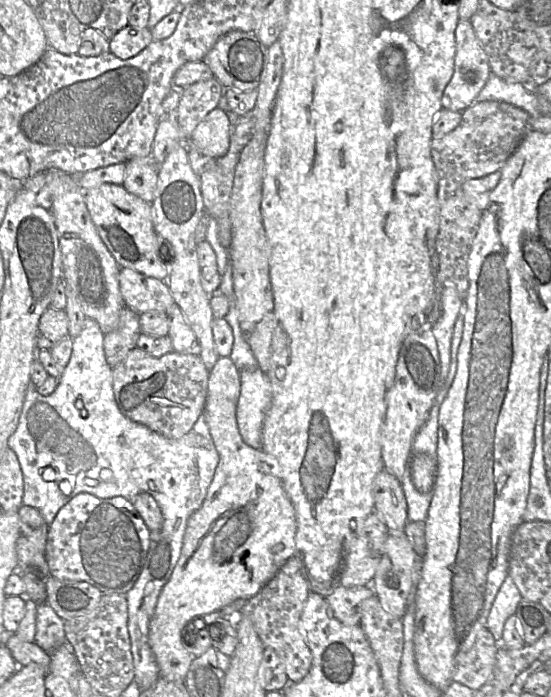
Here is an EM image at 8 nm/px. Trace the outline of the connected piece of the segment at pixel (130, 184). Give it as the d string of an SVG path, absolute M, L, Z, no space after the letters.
M133 158L126 163L122 186L142 200L152 203L158 180L158 166L148 158Z

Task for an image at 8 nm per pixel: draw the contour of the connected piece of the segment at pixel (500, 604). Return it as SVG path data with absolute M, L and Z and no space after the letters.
M507 575L495 597L486 622L486 628L496 641L502 639L506 620L515 614L517 606L522 600L523 597L512 577Z

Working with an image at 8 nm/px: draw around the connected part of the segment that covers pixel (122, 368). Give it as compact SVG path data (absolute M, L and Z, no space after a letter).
M136 347L112 369L112 386L117 406L125 417L147 426L166 438L178 439L191 430L204 412L209 373L199 355L172 351L160 357L154 357Z

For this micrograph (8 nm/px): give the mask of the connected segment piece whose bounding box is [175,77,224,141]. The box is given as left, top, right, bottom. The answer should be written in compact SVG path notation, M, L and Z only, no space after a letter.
M213 77L193 83L181 91L182 95L175 117L183 135L189 141L197 125L210 111L218 107L224 87Z

